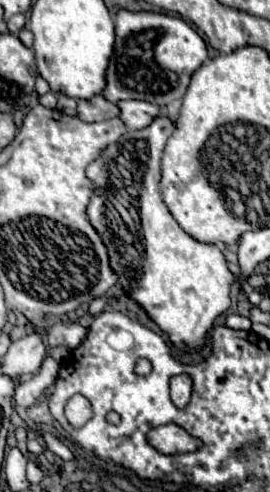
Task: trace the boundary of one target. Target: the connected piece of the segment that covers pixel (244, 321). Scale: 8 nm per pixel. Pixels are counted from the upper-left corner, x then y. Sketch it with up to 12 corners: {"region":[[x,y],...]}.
{"region":[[232,314],[226,326],[232,330],[250,330],[252,322],[246,316]]}

